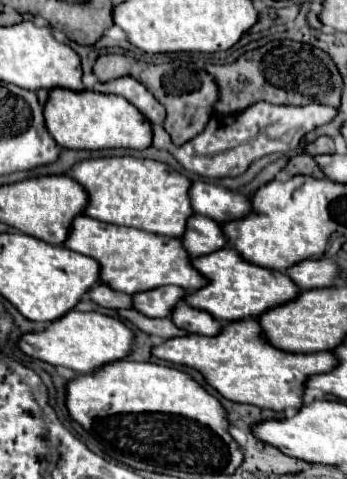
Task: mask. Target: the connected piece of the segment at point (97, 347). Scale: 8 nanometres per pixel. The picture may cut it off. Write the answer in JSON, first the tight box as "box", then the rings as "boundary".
{"box":[18,310,132,374],"boundary":[[[70,310],[62,318],[50,322],[44,330],[20,336],[18,348],[26,356],[48,362],[52,366],[66,366],[80,374],[90,374],[108,362],[122,360],[132,348],[132,338],[132,330],[116,318],[104,316],[100,312]]]}

